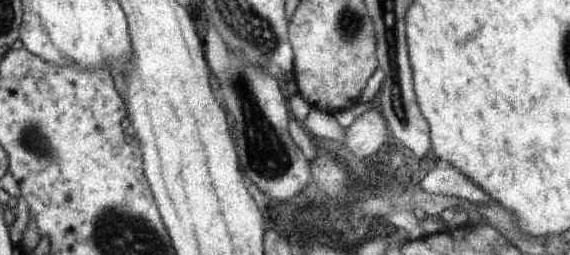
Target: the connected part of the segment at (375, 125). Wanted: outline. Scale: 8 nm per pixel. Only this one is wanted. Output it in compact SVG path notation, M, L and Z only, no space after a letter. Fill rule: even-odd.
M375 109L360 115L346 128L342 147L354 157L363 160L381 149L387 149L386 121Z

